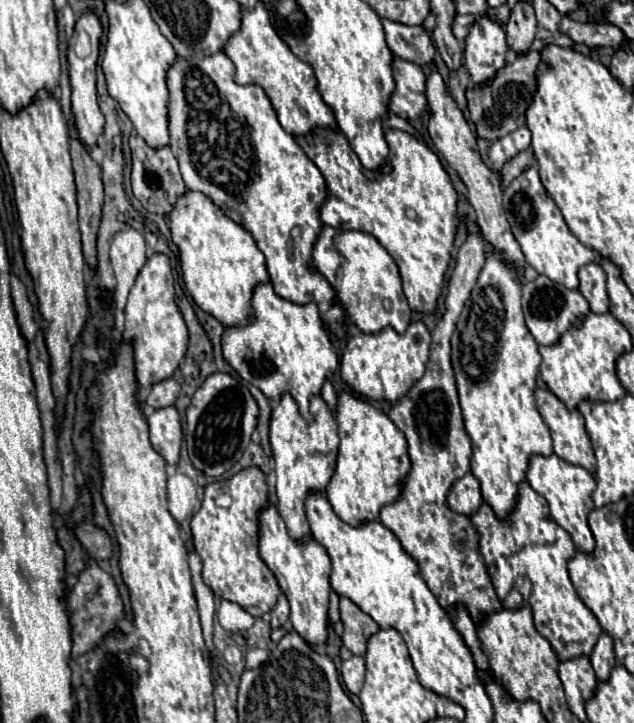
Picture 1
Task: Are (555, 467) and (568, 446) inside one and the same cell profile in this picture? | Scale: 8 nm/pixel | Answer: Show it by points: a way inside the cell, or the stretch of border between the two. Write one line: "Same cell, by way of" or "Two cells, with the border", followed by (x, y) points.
Two cells, with the border (553, 454), (565, 459), (568, 463), (580, 465), (580, 467), (584, 467), (590, 473), (595, 474)

